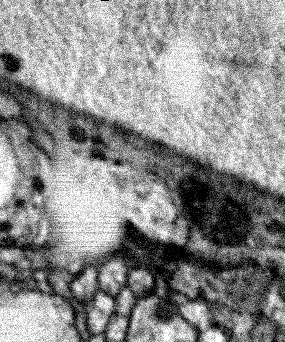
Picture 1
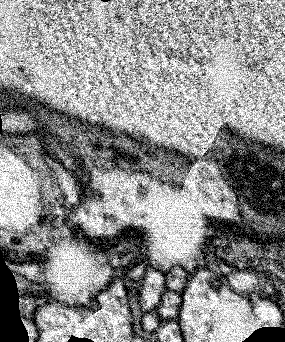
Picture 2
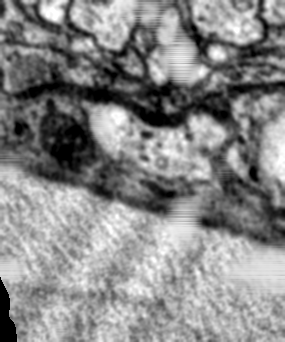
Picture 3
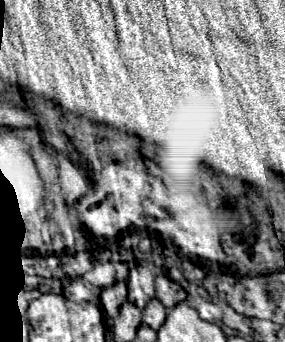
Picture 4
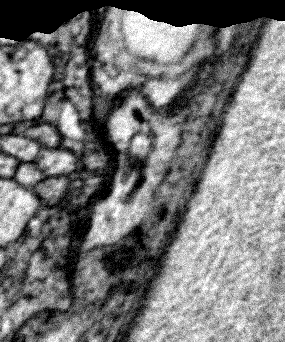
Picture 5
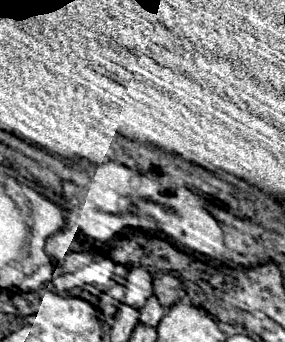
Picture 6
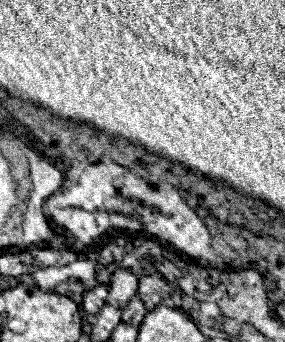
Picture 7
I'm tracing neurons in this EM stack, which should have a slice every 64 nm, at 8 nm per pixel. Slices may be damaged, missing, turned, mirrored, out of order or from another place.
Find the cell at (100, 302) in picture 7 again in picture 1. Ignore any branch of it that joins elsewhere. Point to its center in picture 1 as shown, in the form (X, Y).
(86, 285)

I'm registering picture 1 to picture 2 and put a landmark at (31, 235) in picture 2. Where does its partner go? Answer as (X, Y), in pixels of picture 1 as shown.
(9, 221)

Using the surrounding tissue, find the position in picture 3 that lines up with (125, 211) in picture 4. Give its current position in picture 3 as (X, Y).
(180, 136)

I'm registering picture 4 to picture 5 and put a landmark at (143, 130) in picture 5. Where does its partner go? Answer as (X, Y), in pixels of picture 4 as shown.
(110, 202)

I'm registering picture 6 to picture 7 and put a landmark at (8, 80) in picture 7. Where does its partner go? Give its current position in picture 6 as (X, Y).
(3, 122)

